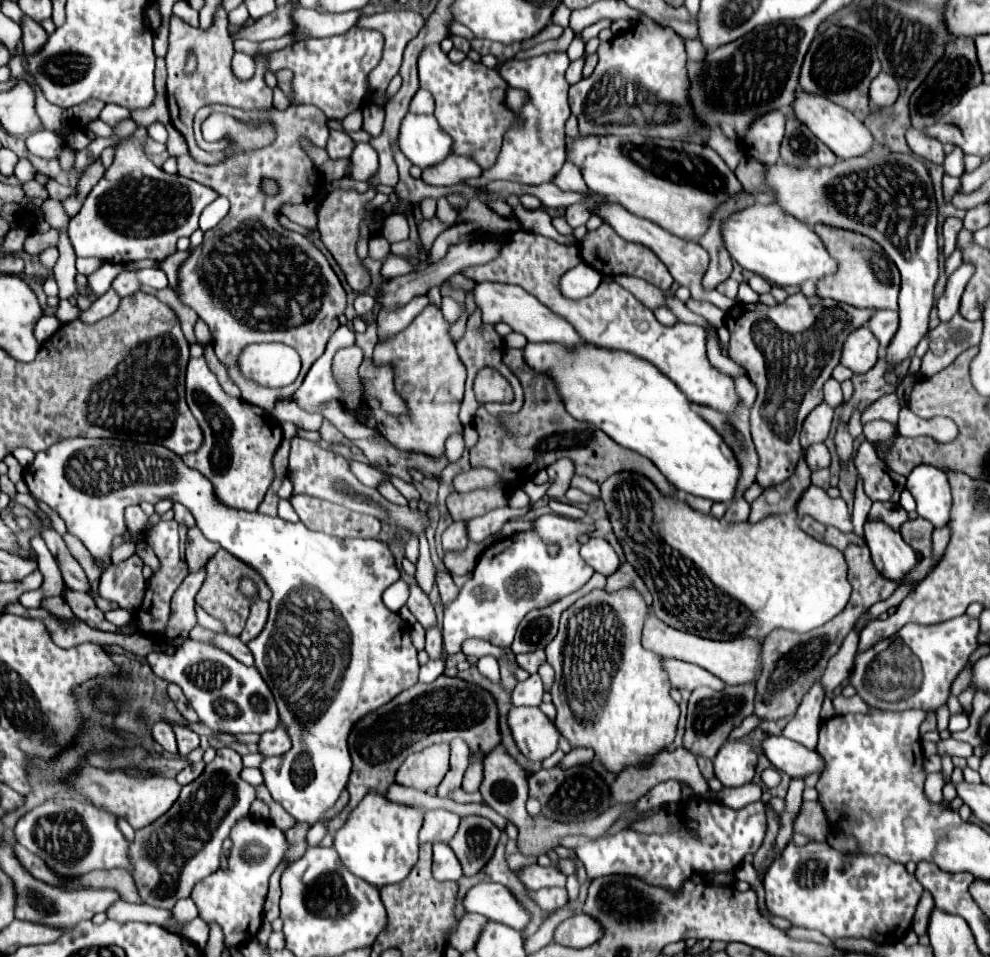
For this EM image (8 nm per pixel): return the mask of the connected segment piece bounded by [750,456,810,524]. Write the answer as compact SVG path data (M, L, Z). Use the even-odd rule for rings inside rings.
M800 456L800 464L796 472L784 480L784 484L776 484L776 488L766 488L752 504L750 504L750 522L758 522L770 514L792 514L798 498L810 484L810 470L806 466L804 456Z

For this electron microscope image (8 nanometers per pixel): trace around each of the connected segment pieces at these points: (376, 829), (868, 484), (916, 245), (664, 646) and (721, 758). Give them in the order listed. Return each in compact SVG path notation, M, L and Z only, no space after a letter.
M368 792L364 800L348 814L346 824L334 834L334 848L342 864L362 880L382 888L404 880L418 860L418 832L424 812L418 806L390 802L378 792Z
M861 444L853 461L858 474L862 476L864 492L872 502L898 502L906 478L888 470L888 466L876 456L872 444Z
M878 154L878 156L860 156L850 160L840 160L830 168L796 168L788 164L772 164L766 168L766 184L770 184L778 194L778 204L784 212L792 214L798 220L806 220L810 226L822 222L828 226L846 228L858 234L864 234L876 240L886 254L894 260L902 274L900 288L900 328L892 338L892 344L886 348L886 362L890 366L906 360L918 342L928 332L928 316L934 306L934 284L938 278L938 242L936 242L936 200L934 186L928 176L926 166L910 154Z
M648 612L648 620L644 622L642 644L644 644L644 648L648 648L650 652L656 652L662 658L676 658L676 660L692 662L692 664L712 672L714 676L718 676L726 684L756 682L760 668L762 668L762 662L760 662L762 644L758 640L748 640L748 638L728 640L728 642L706 640L706 638L696 636L696 634L688 634L688 632L680 632L676 628L670 628L662 620L658 620L652 612Z
M726 740L714 756L714 774L724 786L742 786L752 782L756 762L758 760L750 744Z

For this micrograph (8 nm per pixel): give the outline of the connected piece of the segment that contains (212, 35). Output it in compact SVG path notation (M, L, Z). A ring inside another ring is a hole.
M220 8L216 10L216 20L212 22L212 28L202 30L186 24L178 16L170 16L170 48L166 54L166 68L168 68L168 108L170 108L170 118L172 124L178 132L188 142L190 154L204 164L218 164L224 160L222 154L218 152L202 152L196 142L194 142L194 132L192 132L192 118L198 112L198 108L206 104L228 104L236 106L242 110L252 110L252 108L272 108L272 88L266 86L264 74L266 66L264 62L256 62L256 74L250 80L238 80L230 68L232 62L232 42L230 42L230 32L228 32L228 14L226 10ZM188 54L196 56L196 72L186 74L184 64L188 60Z

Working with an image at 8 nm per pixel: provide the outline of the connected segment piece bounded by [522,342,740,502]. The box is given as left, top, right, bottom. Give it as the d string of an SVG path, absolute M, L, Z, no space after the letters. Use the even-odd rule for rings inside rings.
M526 344L524 362L534 372L548 372L556 380L568 414L594 424L614 442L650 458L678 490L714 502L728 502L736 492L740 468L718 432L690 410L688 398L654 364L630 352L608 352L594 344L564 348L562 344Z

